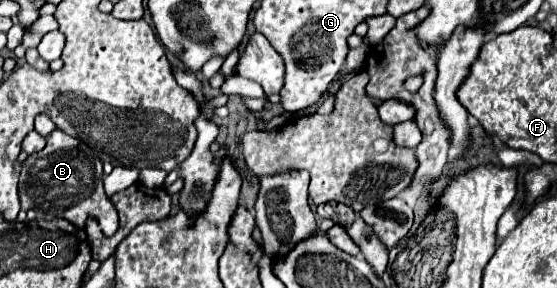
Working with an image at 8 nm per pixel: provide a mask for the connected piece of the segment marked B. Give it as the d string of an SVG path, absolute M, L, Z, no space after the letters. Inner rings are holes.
M55 129L47 137L47 145L39 153L29 155L21 165L23 165L23 169L21 169L21 175L19 175L19 199L21 199L21 209L23 211L29 211L29 209L43 211L43 213L47 211L53 217L67 219L69 223L73 223L79 229L85 229L87 219L93 217L93 219L97 219L97 223L99 223L105 237L113 237L117 233L117 229L119 229L117 209L105 197L105 191L103 191L103 165L101 165L97 153L89 145L85 145L83 141L79 141L75 137L65 135L59 129Z

